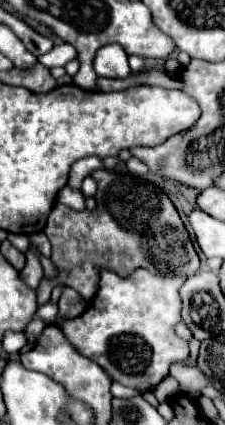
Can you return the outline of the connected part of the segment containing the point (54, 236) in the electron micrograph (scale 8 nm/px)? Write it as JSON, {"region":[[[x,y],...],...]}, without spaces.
{"region":[[[108,169],[92,171],[92,177],[98,183],[96,209],[72,211],[62,203],[56,202],[50,217],[48,217],[48,225],[46,225],[44,233],[52,245],[50,261],[56,267],[56,275],[54,277],[42,277],[42,281],[36,289],[38,305],[44,305],[50,299],[52,289],[56,285],[72,287],[86,301],[90,301],[98,291],[98,271],[102,267],[106,267],[114,273],[120,273],[120,275],[130,275],[138,267],[150,269],[156,275],[194,275],[198,271],[200,261],[198,261],[198,255],[192,247],[188,231],[184,229],[176,207],[172,205],[172,201],[168,199],[168,195],[162,189],[158,189],[154,183],[148,183],[140,177],[134,177],[128,173],[116,173],[116,171],[108,171]]]}

